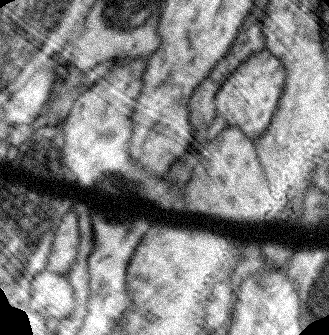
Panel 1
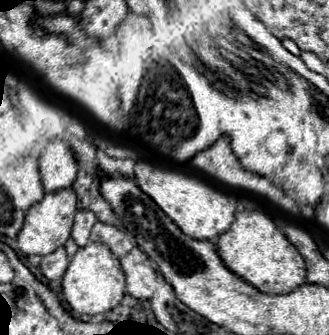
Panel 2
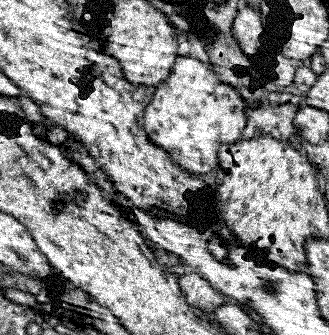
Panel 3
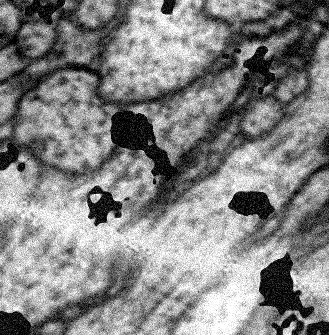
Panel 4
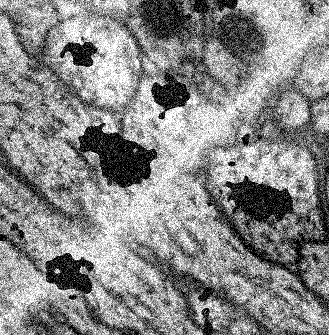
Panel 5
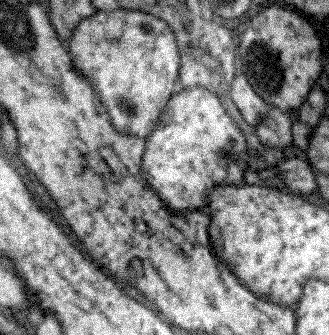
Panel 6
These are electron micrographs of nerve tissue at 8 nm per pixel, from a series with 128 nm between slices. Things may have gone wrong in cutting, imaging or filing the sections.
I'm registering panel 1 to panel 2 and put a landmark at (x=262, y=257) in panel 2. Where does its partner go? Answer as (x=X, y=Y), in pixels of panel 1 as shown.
(x=254, y=92)

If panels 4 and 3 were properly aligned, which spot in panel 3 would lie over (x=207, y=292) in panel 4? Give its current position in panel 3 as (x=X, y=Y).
(x=32, y=235)

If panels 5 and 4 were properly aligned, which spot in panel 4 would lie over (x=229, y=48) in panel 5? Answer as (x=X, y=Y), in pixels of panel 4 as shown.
(x=0, y=54)

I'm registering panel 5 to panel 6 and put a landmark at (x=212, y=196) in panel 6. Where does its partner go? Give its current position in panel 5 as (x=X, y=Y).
(x=208, y=162)

